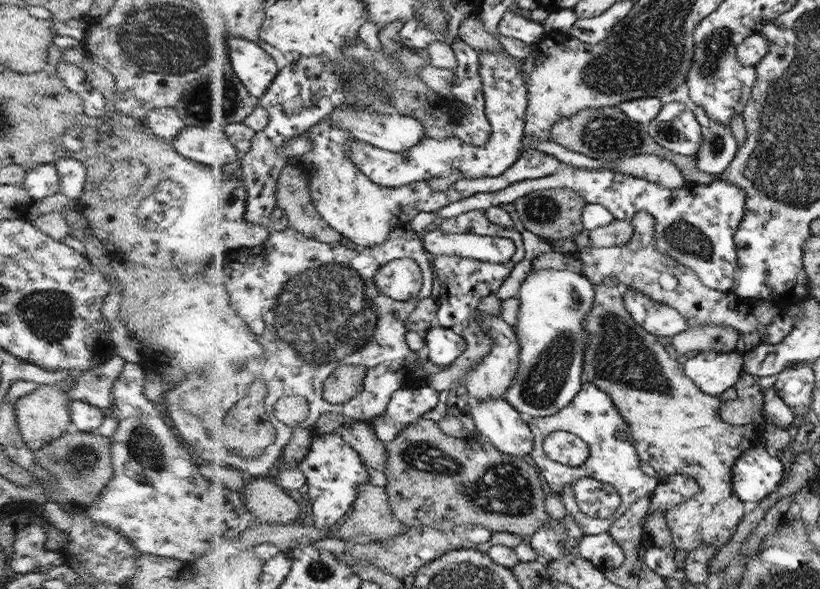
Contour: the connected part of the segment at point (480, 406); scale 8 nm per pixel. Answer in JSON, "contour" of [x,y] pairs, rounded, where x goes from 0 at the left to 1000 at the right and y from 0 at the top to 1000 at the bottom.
{"contour":[[[615,674],[596,676],[574,681],[574,691],[577,718],[585,740],[593,742],[605,762],[615,771],[646,779],[646,771],[651,764],[651,737],[643,718],[643,710],[634,703],[634,698],[621,681],[615,679]]]}

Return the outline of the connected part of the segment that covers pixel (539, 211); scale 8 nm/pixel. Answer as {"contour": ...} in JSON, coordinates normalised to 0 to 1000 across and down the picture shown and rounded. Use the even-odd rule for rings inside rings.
{"contour":[[[696,319],[661,321],[641,328],[621,348],[641,390],[671,411],[688,404],[702,404],[713,390],[710,380],[711,353],[716,343]]]}

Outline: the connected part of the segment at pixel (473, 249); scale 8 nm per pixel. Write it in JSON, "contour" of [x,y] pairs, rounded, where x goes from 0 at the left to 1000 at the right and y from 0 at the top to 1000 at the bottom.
{"contour":[[[528,387],[516,397],[526,433],[579,436],[587,443],[613,447],[627,431],[628,414],[622,406],[554,397]]]}

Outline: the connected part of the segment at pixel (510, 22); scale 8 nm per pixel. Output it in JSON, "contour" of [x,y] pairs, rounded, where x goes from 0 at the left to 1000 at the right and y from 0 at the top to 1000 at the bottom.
{"contour":[[[621,15],[615,22],[609,37],[609,54],[620,65],[632,65],[644,76],[659,70],[668,48],[668,41],[659,41],[635,25],[624,22]]]}

